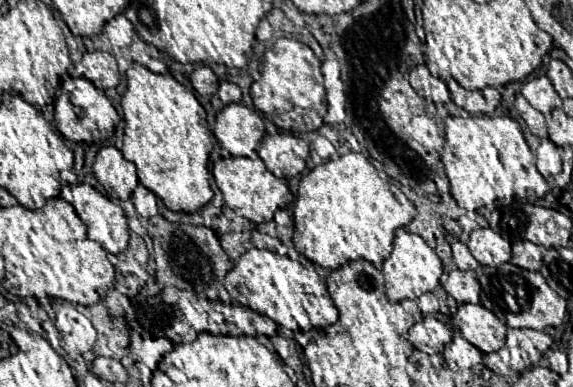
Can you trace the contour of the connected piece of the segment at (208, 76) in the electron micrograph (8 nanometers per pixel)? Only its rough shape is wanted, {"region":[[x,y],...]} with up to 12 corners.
{"region":[[209,66],[191,74],[191,84],[201,96],[215,94],[219,88]]}

